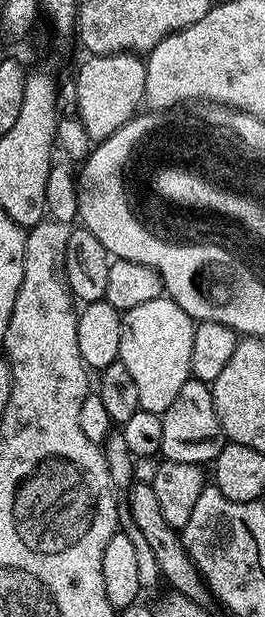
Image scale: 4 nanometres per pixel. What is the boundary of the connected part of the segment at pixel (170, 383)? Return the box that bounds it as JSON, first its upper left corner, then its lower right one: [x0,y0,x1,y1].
[118,295,195,414]

